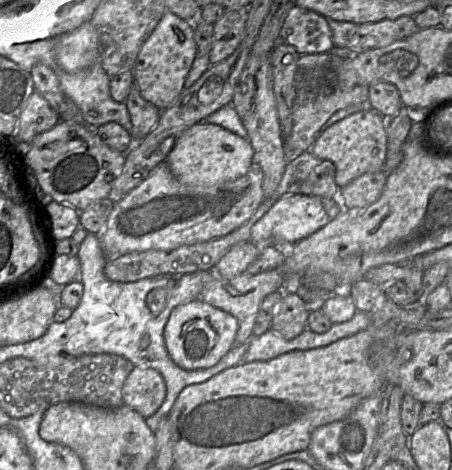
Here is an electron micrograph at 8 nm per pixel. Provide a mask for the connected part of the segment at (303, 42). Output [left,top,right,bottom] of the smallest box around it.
[281,5,334,55]

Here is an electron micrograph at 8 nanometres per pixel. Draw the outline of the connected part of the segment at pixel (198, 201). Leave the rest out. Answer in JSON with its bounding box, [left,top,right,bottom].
[96,161,264,259]

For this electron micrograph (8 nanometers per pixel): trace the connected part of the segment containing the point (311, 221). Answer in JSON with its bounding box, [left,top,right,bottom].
[250,194,330,251]

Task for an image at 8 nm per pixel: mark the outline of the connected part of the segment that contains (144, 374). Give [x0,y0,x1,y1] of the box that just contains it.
[122,366,165,419]

